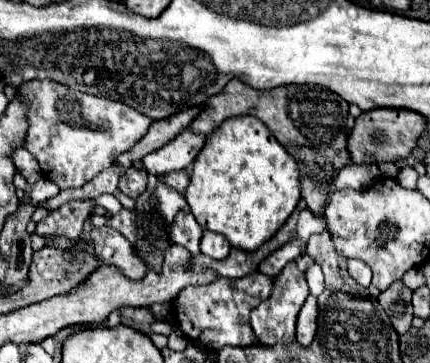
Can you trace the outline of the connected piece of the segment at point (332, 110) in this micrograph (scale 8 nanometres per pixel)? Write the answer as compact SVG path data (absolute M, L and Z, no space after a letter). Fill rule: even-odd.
M231 80L221 94L211 96L205 102L205 108L193 120L191 130L201 134L211 134L217 126L221 126L223 120L241 114L251 114L263 120L267 128L275 134L275 138L283 144L283 148L297 160L301 196L307 208L325 222L325 202L329 198L329 188L331 188L331 180L327 180L325 176L337 176L337 172L343 166L353 164L347 150L349 132L353 130L355 124L355 118L349 114L349 104L333 92L321 94L321 88L311 88L309 84L279 86L273 90L255 90L249 88L247 84L241 84L241 80ZM313 104L323 104L323 106L313 106Z

